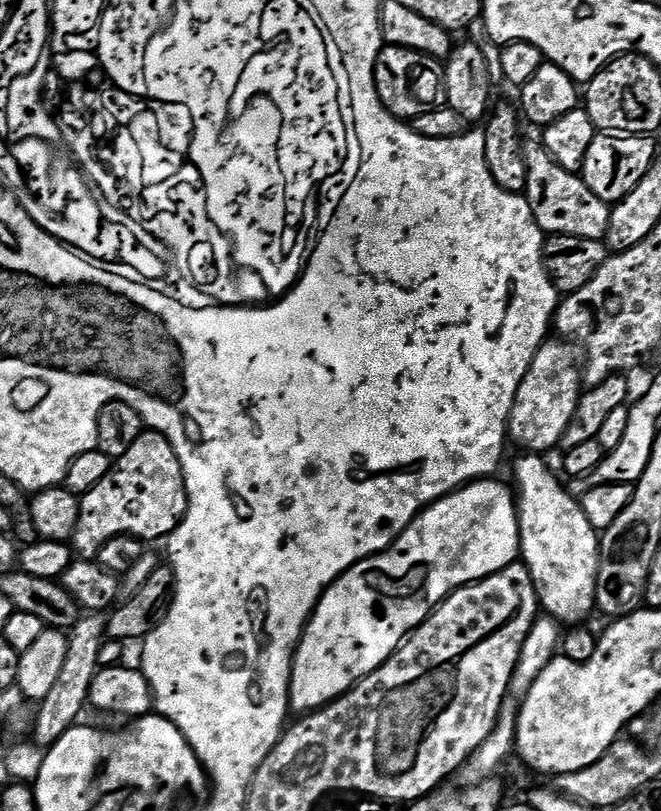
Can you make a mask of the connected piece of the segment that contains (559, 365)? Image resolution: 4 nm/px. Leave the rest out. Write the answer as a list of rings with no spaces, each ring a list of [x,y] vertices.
[[[555,339],[545,341],[539,348],[530,371],[518,388],[508,419],[511,441],[532,454],[546,454],[548,450],[559,447],[584,390],[579,345],[573,341]]]

